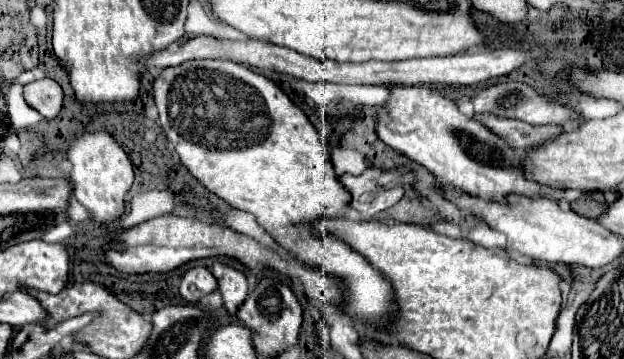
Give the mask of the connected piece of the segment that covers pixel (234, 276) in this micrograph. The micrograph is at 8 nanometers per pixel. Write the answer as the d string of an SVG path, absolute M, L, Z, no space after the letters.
M214 264L212 274L218 280L218 290L222 294L224 308L228 310L230 316L236 316L238 308L248 296L246 276L228 264Z

